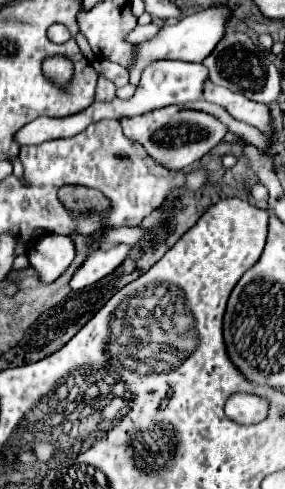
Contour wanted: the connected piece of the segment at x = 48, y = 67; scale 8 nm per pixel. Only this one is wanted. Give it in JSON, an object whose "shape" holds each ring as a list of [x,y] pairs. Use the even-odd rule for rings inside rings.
{"shape":[[[48,58],[44,62],[44,74],[48,78],[52,78],[56,84],[60,82],[68,82],[68,78],[72,76],[72,64],[66,58]]]}

